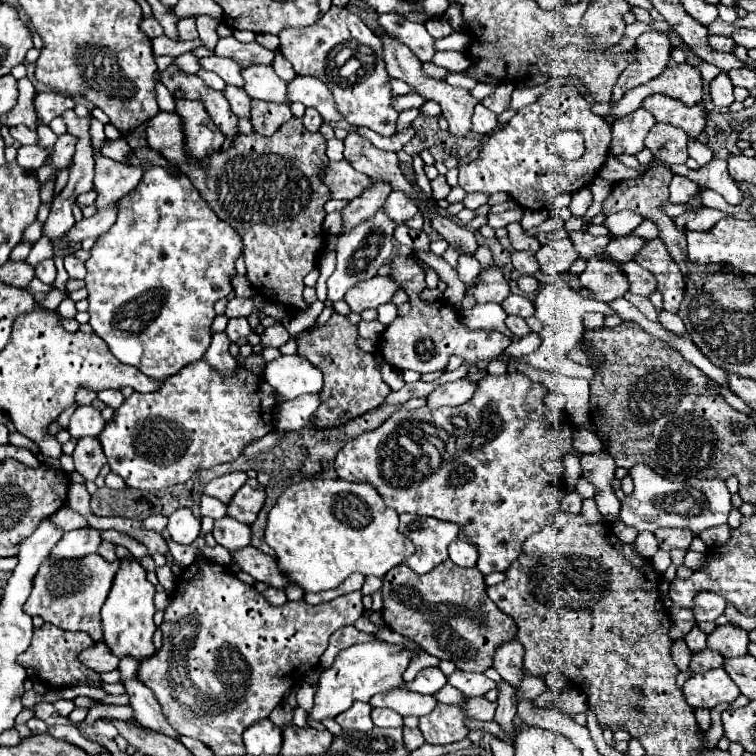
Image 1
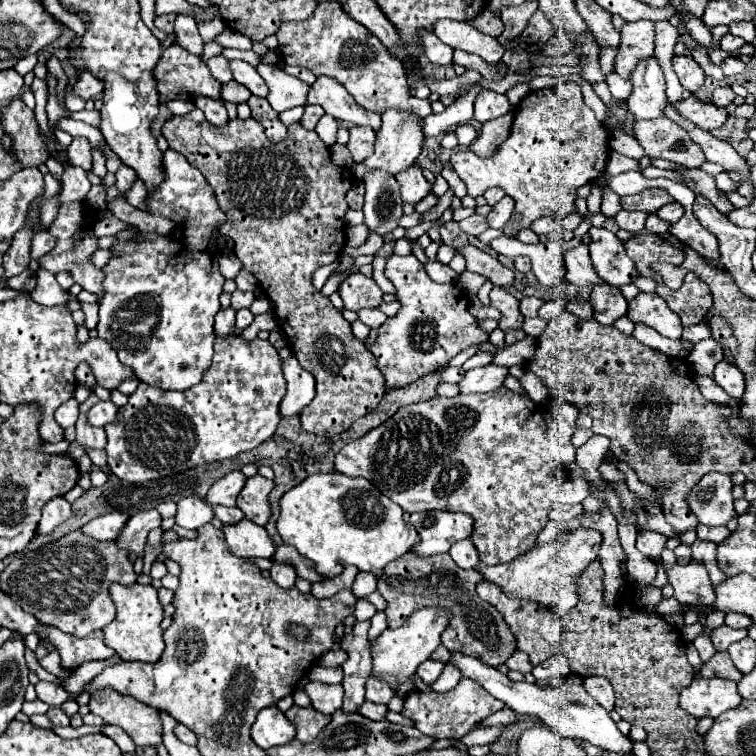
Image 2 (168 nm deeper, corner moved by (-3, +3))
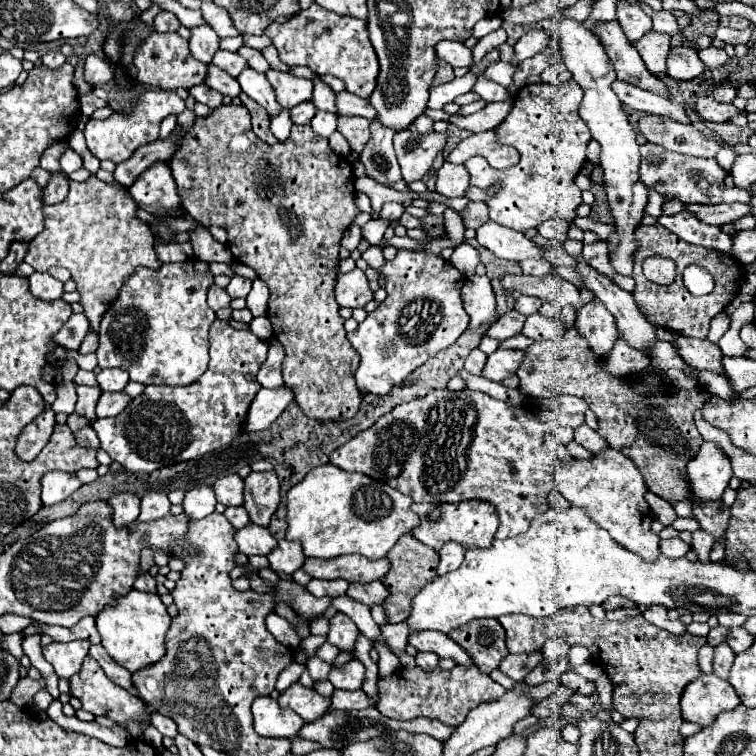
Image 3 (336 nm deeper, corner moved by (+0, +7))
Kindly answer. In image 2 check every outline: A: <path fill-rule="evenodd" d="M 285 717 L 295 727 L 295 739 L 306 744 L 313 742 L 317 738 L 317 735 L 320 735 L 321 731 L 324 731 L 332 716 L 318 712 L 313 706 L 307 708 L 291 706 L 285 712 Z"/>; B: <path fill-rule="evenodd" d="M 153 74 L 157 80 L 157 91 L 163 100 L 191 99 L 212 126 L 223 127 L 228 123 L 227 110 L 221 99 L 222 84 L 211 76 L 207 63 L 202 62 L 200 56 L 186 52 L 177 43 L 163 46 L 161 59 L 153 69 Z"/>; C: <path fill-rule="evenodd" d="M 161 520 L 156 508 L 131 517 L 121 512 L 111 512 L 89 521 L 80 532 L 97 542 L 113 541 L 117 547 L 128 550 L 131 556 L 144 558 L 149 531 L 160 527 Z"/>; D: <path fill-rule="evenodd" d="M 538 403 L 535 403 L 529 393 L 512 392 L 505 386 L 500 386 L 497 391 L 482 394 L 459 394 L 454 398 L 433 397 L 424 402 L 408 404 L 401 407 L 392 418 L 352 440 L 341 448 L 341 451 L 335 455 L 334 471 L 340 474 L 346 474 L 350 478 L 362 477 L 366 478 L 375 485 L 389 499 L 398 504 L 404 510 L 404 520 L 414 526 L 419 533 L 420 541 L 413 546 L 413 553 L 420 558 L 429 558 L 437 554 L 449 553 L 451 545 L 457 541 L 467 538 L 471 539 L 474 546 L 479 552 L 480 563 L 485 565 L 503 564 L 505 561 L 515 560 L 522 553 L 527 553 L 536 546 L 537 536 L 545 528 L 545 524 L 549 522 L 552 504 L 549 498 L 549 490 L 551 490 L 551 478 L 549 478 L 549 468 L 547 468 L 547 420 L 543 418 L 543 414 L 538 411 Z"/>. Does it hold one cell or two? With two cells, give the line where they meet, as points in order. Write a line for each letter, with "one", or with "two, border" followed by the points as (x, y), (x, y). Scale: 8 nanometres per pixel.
A: one
B: two, border (220, 99), (199, 95), (194, 100)
C: two, border (130, 517), (124, 523), (121, 531), (111, 540)
D: two, border (404, 512), (437, 509), (466, 513), (473, 522), (470, 537)

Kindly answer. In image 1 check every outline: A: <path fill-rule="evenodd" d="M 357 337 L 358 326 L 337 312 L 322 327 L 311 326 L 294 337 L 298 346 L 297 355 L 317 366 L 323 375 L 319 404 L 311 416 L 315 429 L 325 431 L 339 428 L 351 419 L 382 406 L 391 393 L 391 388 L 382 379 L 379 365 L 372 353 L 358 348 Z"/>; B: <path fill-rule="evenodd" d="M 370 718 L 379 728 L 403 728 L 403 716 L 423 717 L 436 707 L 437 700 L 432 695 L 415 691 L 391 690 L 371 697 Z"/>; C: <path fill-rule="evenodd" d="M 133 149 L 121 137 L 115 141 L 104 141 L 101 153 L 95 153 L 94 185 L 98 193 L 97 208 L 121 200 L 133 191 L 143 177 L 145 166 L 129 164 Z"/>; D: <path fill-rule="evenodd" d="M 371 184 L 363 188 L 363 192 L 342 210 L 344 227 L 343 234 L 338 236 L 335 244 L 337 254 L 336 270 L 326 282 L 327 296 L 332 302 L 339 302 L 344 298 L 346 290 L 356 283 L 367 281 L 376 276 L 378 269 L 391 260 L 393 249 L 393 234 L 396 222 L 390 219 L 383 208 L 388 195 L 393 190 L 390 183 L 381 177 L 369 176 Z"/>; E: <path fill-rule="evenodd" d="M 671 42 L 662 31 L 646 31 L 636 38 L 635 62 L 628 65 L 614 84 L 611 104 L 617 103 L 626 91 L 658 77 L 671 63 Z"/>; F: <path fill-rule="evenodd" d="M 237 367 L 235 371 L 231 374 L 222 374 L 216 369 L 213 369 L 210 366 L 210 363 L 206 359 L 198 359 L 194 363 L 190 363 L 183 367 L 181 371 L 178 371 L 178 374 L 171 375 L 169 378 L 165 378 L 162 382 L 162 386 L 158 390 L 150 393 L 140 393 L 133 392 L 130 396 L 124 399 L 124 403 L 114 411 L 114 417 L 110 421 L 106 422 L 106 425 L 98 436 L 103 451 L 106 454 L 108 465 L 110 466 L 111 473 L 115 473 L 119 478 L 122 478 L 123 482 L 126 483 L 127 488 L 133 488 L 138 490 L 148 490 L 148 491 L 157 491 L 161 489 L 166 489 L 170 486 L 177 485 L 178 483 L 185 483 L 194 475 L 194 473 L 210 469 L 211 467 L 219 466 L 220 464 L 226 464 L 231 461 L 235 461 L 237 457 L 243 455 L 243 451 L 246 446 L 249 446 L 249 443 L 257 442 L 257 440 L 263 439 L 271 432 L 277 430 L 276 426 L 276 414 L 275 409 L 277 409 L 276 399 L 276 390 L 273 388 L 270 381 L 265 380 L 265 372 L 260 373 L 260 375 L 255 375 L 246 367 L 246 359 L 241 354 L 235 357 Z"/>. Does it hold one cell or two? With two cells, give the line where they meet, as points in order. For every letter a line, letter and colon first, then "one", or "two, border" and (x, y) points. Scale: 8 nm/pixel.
A: one
B: two, border (372, 708), (390, 708), (402, 716)
C: two, border (100, 153), (117, 162), (127, 163)
D: two, border (382, 207), (380, 206), (372, 214), (359, 220), (343, 232)
E: one
F: one

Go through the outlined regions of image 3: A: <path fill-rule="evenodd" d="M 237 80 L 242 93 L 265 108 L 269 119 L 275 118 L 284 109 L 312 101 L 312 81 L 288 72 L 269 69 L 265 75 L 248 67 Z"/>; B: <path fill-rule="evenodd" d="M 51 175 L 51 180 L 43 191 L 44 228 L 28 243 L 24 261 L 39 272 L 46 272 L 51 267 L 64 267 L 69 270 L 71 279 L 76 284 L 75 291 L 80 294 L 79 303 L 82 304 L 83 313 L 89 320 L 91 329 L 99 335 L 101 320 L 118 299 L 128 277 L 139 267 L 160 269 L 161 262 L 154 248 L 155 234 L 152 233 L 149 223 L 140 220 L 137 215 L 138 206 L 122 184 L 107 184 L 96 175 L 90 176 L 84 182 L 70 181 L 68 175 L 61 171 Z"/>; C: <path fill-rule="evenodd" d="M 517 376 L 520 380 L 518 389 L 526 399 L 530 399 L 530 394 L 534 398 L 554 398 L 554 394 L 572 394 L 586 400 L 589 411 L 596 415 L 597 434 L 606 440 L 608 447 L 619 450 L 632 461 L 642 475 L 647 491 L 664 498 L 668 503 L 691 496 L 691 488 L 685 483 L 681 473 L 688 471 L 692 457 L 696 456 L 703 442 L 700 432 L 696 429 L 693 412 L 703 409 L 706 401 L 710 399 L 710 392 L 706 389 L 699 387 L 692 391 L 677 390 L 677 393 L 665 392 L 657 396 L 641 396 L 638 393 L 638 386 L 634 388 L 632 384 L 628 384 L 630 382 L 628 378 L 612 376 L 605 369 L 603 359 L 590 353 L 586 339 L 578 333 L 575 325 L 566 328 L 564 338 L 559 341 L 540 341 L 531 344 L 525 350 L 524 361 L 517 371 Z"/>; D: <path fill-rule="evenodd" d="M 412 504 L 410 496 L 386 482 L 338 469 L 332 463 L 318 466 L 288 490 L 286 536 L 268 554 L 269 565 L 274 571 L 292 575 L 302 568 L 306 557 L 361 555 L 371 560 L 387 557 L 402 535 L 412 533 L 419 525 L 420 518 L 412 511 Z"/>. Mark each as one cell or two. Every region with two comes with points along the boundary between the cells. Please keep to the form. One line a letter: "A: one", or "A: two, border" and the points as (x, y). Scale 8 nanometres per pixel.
A: two, border (266, 75), (267, 81), (274, 90), (275, 99), (285, 108)
B: two, border (69, 180), (65, 196), (58, 202), (45, 205)
C: one
D: two, border (285, 539), (297, 540), (302, 546), (302, 551), (307, 556)

